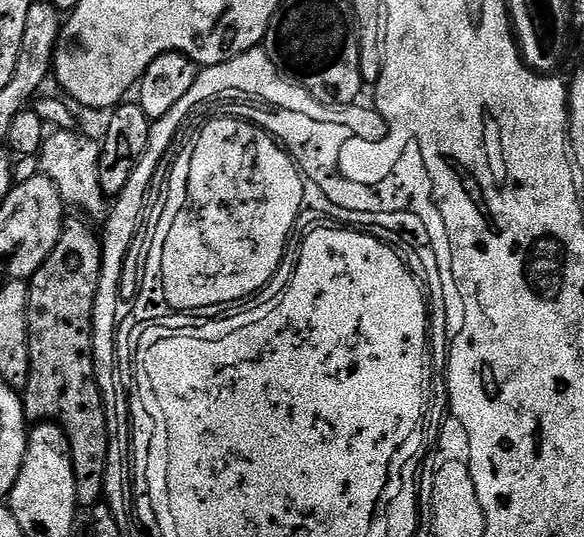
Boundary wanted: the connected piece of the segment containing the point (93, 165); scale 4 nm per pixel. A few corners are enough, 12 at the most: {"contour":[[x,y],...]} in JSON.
{"contour":[[52,131],[38,160],[65,206],[108,216],[101,142]]}

